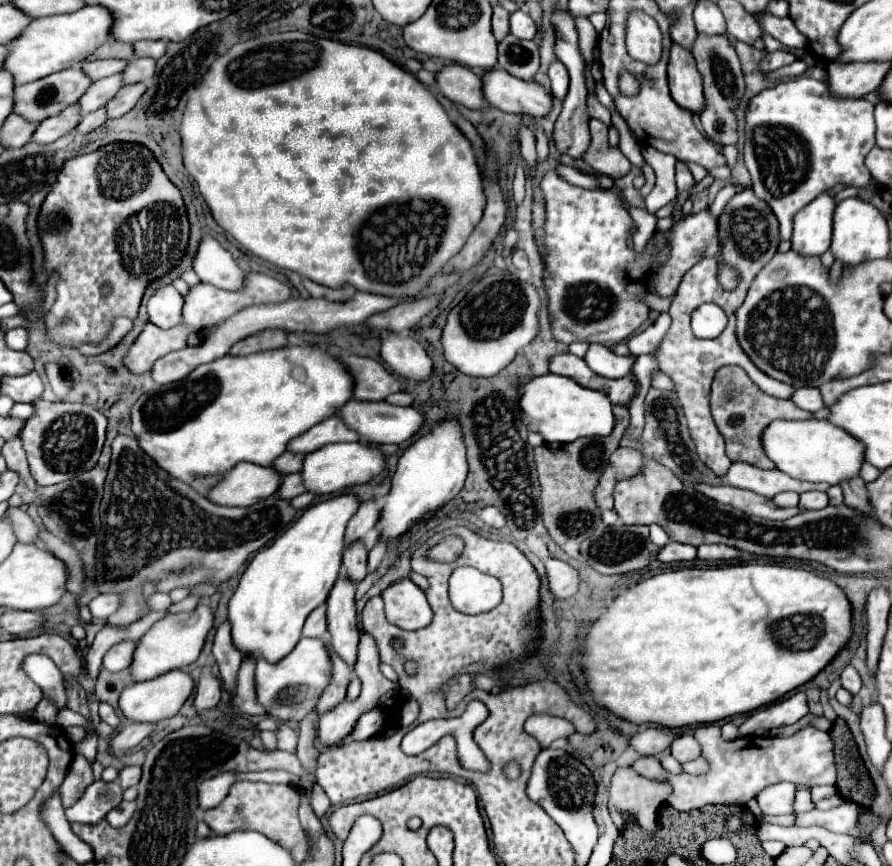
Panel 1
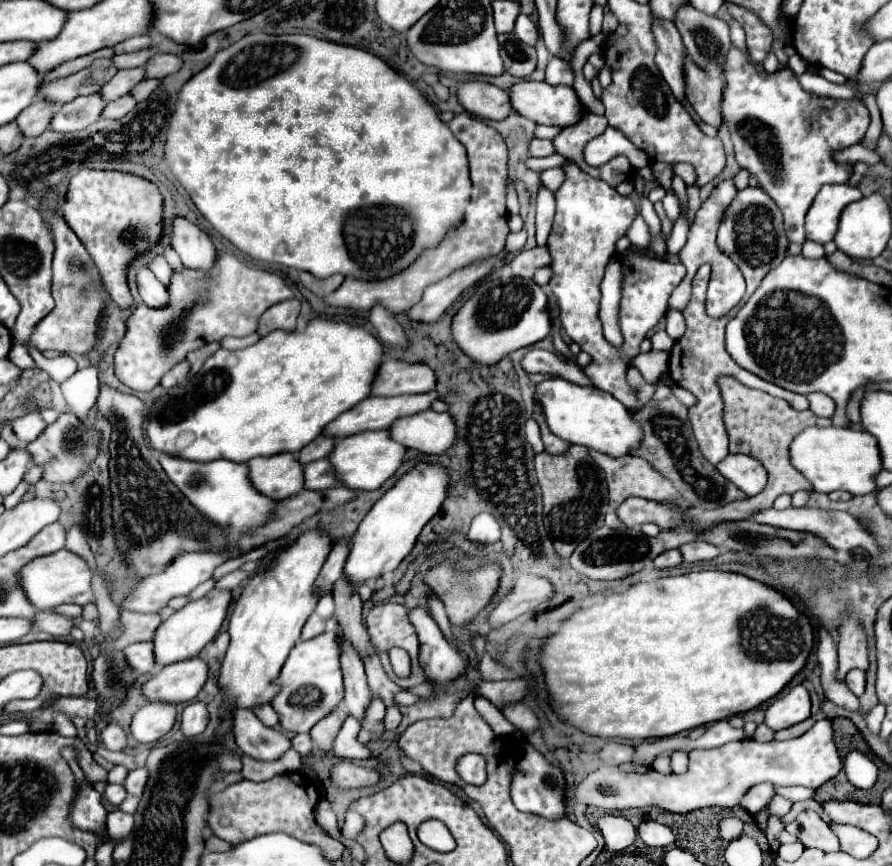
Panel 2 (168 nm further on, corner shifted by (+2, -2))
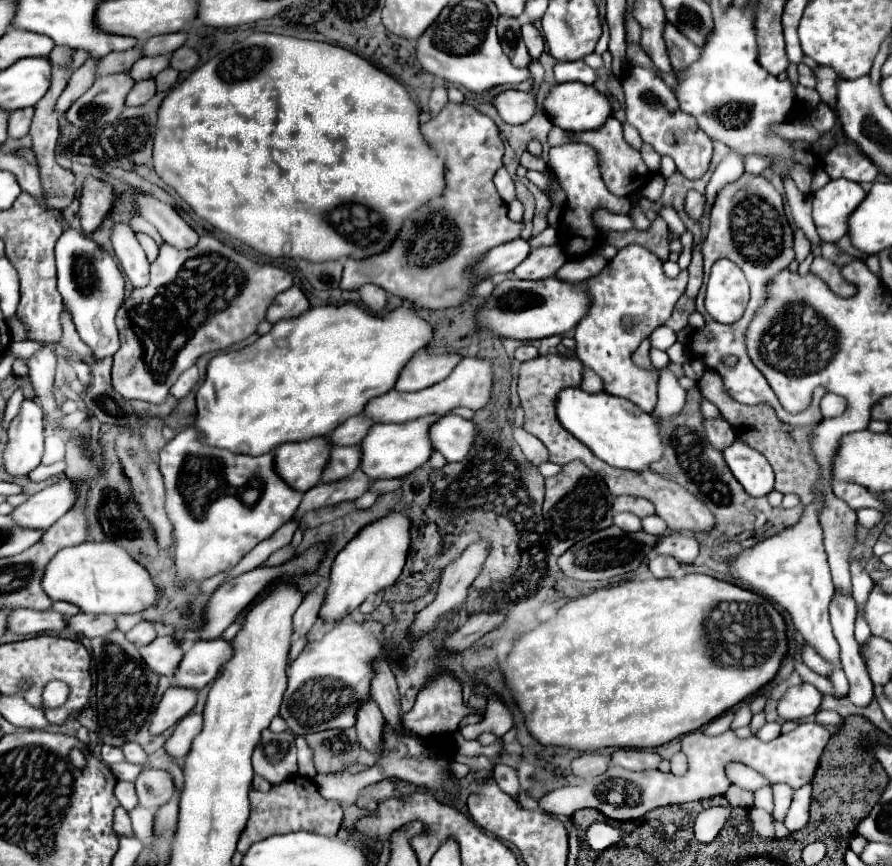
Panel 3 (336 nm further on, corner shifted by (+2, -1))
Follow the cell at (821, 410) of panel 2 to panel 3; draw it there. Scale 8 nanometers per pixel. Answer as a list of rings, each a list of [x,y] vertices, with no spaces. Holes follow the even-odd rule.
[[[826,394],[826,396],[820,400],[820,410],[822,410],[822,416],[824,416],[824,418],[834,418],[834,416],[842,414],[844,408],[846,408],[846,400],[844,400],[842,396]]]

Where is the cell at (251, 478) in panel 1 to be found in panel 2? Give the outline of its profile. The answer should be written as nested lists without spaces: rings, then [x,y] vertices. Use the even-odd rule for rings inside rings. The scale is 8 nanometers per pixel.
[[[278,453],[272,457],[254,457],[248,461],[250,479],[254,487],[280,501],[300,493],[304,465],[298,463],[294,453]]]

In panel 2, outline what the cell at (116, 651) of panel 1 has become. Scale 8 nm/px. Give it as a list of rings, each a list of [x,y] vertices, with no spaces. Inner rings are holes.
[[[134,643],[124,649],[126,661],[136,673],[154,673],[158,665],[154,663],[154,651],[152,643]]]

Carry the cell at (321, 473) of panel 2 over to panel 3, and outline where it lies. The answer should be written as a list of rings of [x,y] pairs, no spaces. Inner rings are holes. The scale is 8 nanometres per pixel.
[[[336,446],[330,452],[330,460],[322,470],[320,482],[336,482],[340,478],[348,478],[358,468],[358,446]]]

